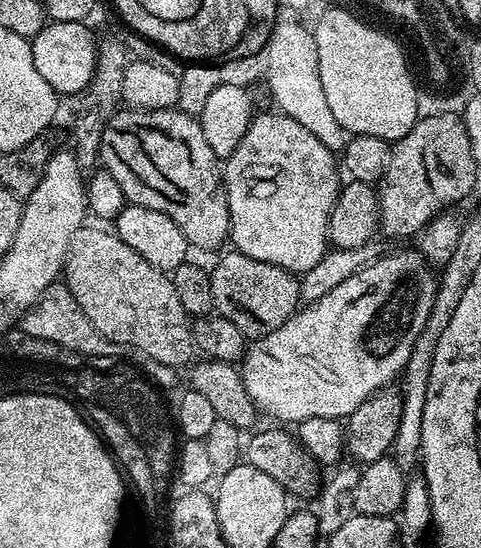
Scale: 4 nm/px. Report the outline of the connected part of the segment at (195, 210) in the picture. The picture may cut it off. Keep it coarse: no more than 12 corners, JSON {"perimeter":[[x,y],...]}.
{"perimeter":[[118,109],[100,165],[190,247],[229,238],[223,170],[194,115]]}

